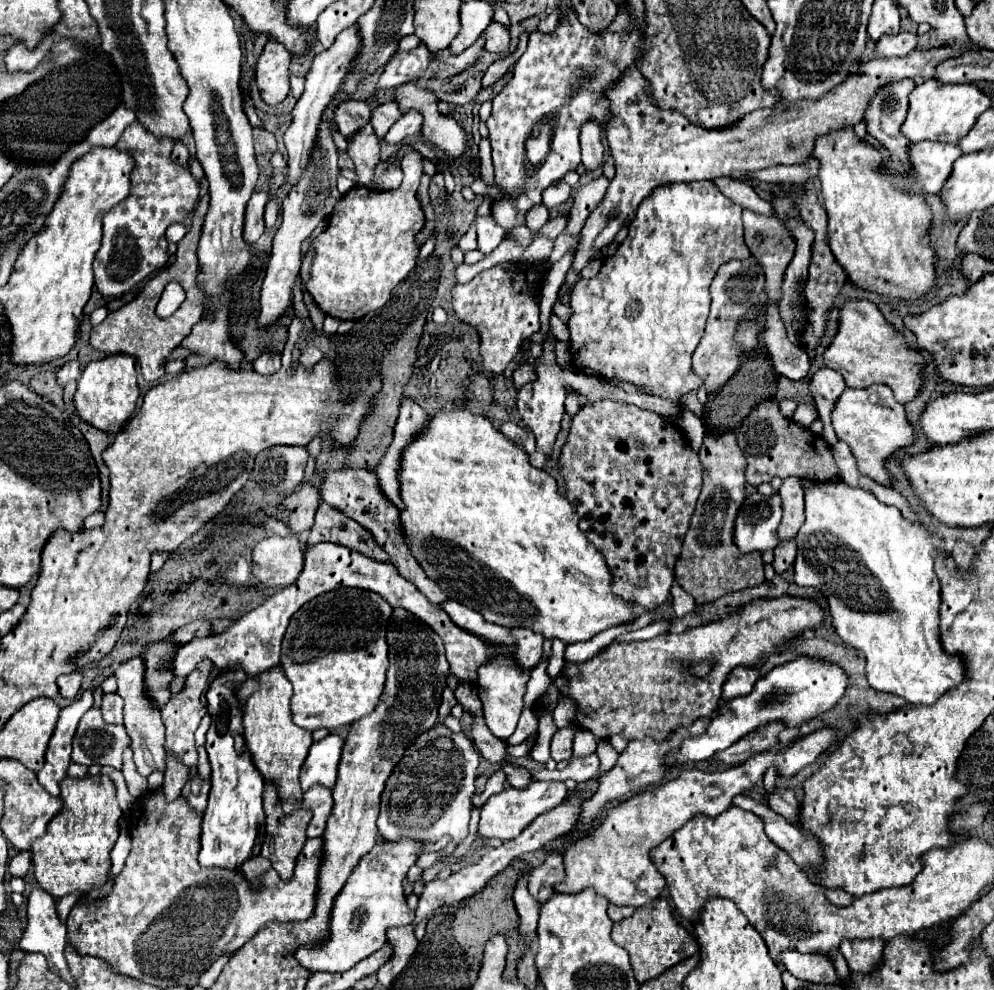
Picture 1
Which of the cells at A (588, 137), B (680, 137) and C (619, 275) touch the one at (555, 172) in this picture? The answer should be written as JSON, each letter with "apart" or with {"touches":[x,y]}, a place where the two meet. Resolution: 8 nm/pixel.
{"A":{"touches":[579,134]},"B":{"touches":[609,86]},"C":"apart"}

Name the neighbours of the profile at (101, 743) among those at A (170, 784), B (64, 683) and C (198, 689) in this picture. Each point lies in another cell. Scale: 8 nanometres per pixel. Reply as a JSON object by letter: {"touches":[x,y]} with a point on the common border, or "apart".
{"A":"apart","B":"apart","C":"apart"}

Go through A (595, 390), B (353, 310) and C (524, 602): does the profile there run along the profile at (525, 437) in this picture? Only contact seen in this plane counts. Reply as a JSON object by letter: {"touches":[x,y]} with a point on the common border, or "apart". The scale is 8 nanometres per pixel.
{"A":{"touches":[531,433]},"B":"apart","C":{"touches":[513,442]}}

